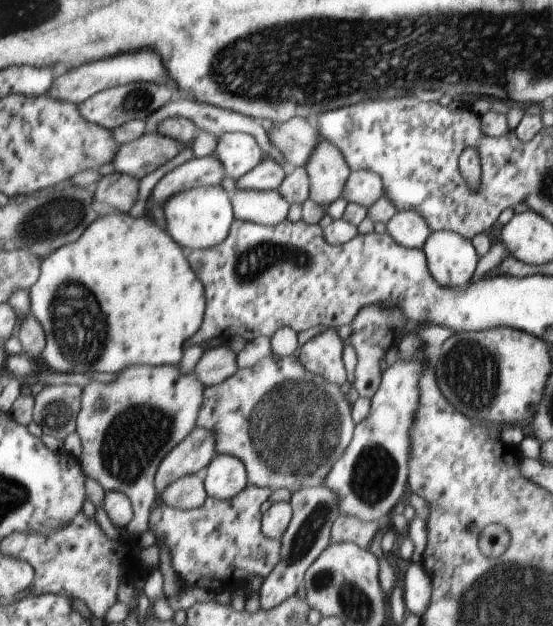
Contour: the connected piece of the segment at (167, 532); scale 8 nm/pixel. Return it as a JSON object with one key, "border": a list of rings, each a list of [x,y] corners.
{"border":[[[247,485],[237,496],[225,501],[214,497],[208,497],[205,505],[196,510],[191,510],[187,515],[187,510],[175,509],[162,503],[154,507],[151,511],[150,530],[155,533],[159,547],[166,547],[170,557],[171,567],[174,569],[176,577],[187,585],[187,589],[201,587],[212,594],[217,593],[239,593],[245,587],[255,581],[255,577],[261,577],[263,581],[278,563],[282,560],[281,541],[265,537],[261,533],[259,512],[261,504],[271,495],[272,490],[265,487]]]}

